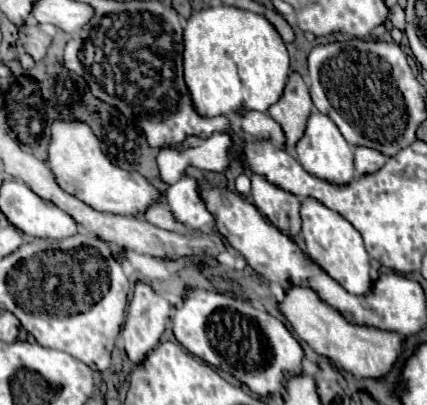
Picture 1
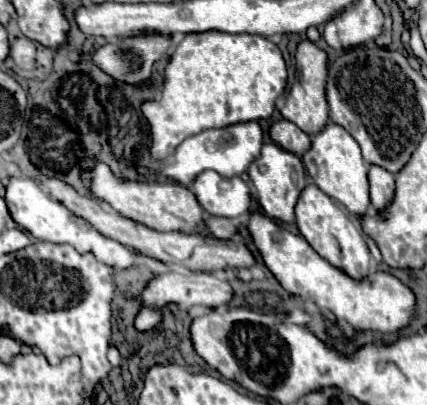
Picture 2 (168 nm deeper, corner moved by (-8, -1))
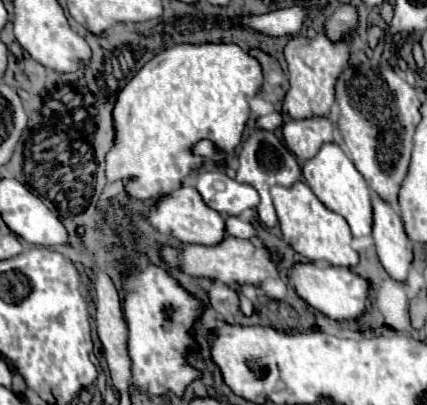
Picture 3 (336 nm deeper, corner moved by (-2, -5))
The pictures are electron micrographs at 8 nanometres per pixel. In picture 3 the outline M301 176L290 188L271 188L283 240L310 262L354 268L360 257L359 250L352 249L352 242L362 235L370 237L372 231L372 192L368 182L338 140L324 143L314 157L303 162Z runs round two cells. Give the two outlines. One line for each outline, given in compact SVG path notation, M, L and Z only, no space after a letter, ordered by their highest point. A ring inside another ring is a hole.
M340 141L324 143L314 157L302 163L301 176L303 182L306 182L324 206L346 219L355 240L362 235L370 237L373 222L371 188L354 166Z
M301 179L290 188L273 186L271 196L283 240L289 242L300 255L308 257L310 262L321 262L336 267L354 268L358 265L359 250L356 247L352 249L355 239L346 219L324 206L306 182Z

